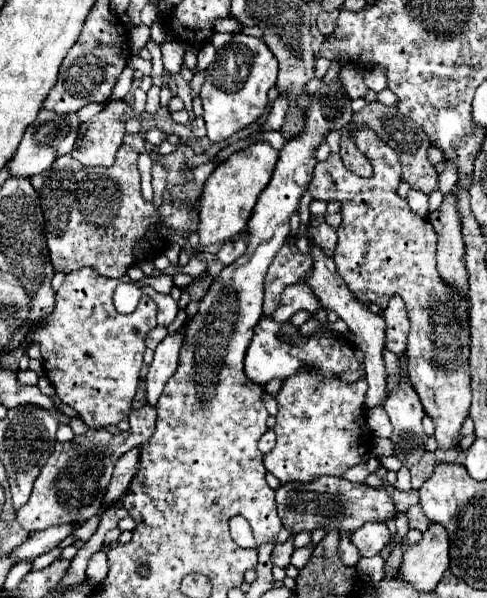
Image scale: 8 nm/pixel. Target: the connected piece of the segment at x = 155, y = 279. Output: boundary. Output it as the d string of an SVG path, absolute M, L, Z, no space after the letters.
M156 274L156 276L148 276L148 278L144 278L144 280L140 280L140 282L134 282L138 288L146 288L146 286L150 286L150 288L154 288L156 292L160 292L160 294L170 294L170 290L172 290L172 276L168 276L168 274Z

